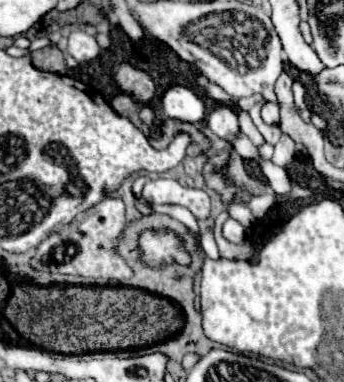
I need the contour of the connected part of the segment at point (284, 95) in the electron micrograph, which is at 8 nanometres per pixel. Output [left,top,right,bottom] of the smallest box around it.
[275,71,321,149]

